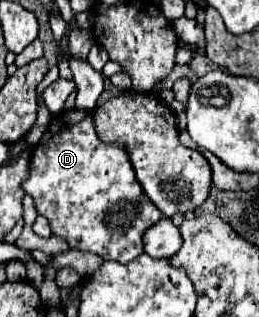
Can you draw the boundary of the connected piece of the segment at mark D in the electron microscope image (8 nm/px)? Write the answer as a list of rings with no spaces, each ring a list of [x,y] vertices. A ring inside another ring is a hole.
[[[76,108],[62,110],[60,114],[52,116],[48,130],[32,150],[28,178],[22,182],[22,188],[34,198],[38,214],[48,218],[56,236],[64,238],[70,248],[88,250],[98,254],[102,260],[134,260],[140,252],[144,252],[142,234],[162,218],[158,208],[148,200],[140,182],[136,180],[124,144],[104,144],[96,134],[92,112],[82,112]]]

